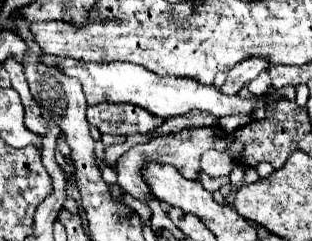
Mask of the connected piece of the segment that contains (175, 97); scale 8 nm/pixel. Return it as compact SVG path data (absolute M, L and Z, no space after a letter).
M42 55L42 61L46 65L54 65L62 69L68 77L74 77L82 83L84 95L88 105L100 105L100 103L132 103L138 107L144 107L146 111L154 113L156 117L170 119L176 115L184 115L188 111L206 111L214 117L224 115L240 115L240 113L252 113L252 103L240 99L238 95L224 95L218 93L214 85L200 85L192 79L180 79L180 77L160 77L150 73L148 69L132 63L80 63L76 59L66 57L54 57L54 55Z

